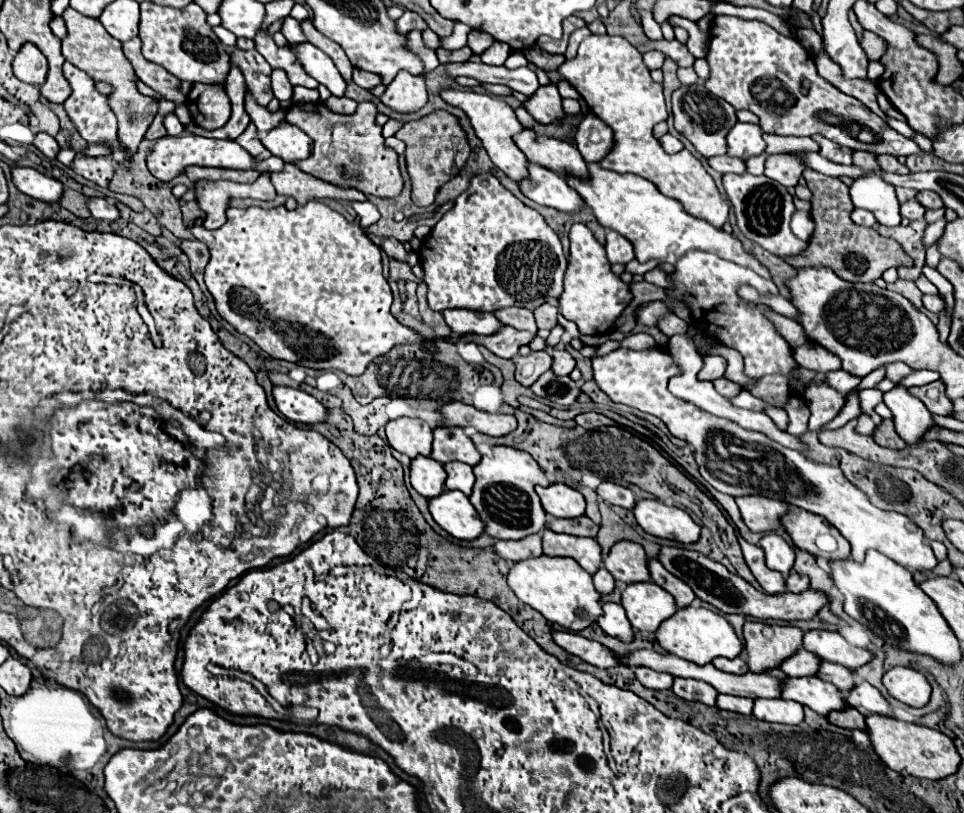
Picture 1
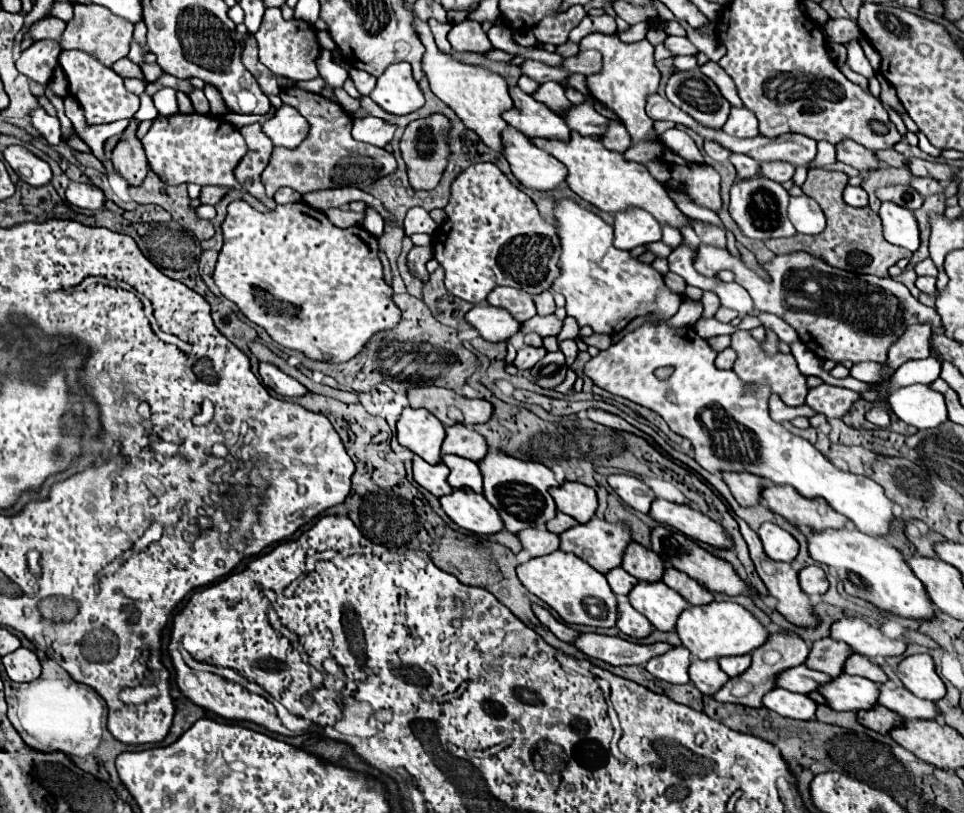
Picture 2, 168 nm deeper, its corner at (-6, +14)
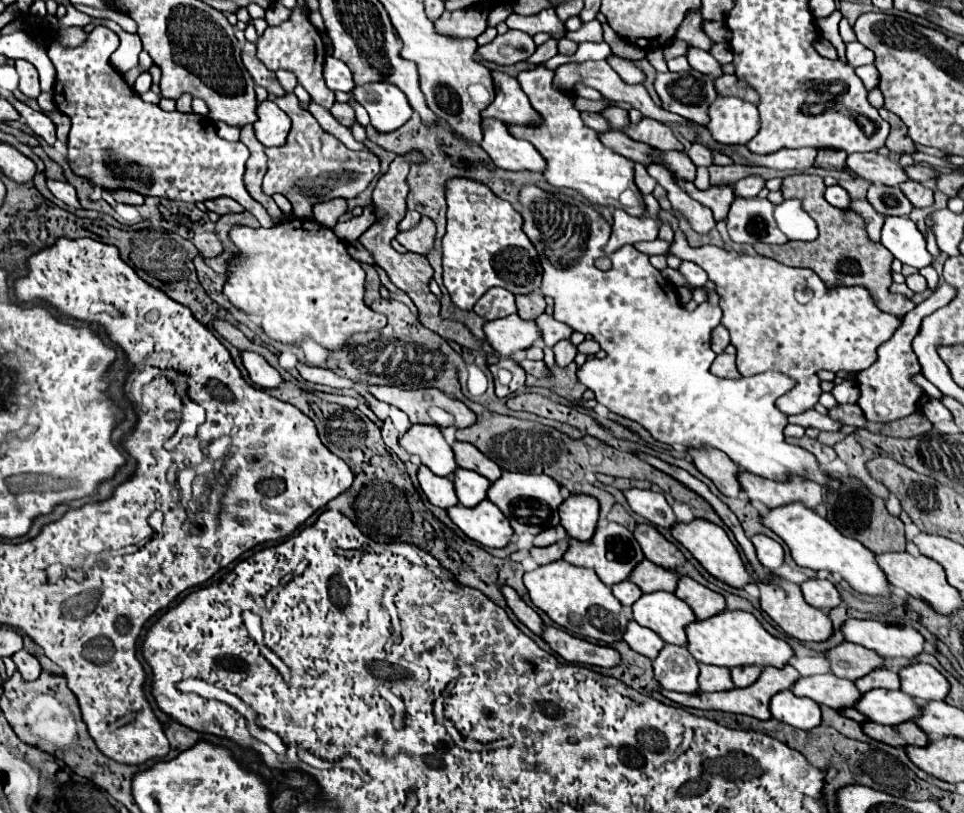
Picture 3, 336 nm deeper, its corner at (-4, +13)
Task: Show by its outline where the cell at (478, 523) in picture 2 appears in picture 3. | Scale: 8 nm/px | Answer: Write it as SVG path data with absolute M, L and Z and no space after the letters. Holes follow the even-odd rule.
M482 501L472 509L456 505L448 509L448 515L466 537L484 547L506 547L514 533L508 519L490 501Z

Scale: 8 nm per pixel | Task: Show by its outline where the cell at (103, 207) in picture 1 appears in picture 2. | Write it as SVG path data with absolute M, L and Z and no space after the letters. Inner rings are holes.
M70 182L66 190L66 200L72 206L84 208L84 210L102 210L106 204L106 196L100 188L92 184L80 184L80 182Z

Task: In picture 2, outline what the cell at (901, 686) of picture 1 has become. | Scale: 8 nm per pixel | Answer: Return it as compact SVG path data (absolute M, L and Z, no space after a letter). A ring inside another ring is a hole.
M916 654L916 656L904 658L898 664L896 676L918 698L938 700L946 694L944 682L938 678L936 668L934 668L934 660L928 654Z

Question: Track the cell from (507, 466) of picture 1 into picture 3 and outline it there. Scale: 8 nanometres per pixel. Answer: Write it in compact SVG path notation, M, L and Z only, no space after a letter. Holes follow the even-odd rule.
M504 471L498 481L494 481L488 489L488 499L508 517L516 535L530 533L538 535L548 527L558 525L558 507L564 501L560 495L560 485L548 475L532 475L532 473L514 473Z

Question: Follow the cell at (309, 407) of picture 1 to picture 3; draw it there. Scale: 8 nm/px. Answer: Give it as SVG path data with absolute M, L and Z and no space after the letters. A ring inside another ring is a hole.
M242 351L240 357L242 357L242 365L246 367L246 371L248 371L252 383L256 383L256 385L260 385L260 387L264 387L264 389L272 389L272 387L276 387L276 385L282 383L280 373L278 373L274 367L270 367L270 365L266 363L266 359L260 357L258 353Z

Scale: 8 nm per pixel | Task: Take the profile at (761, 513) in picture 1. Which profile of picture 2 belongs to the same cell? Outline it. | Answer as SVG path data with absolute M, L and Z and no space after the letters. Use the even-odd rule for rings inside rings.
M726 472L724 480L728 484L728 488L732 490L734 498L744 506L756 506L760 504L762 498L762 486L764 486L764 478L758 478L754 474L736 474L736 472Z

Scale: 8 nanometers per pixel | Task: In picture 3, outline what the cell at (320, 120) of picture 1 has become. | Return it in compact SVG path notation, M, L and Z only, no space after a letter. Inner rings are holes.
M294 93L286 97L268 95L286 115L292 119L292 129L288 133L286 145L266 149L268 157L268 173L264 177L264 193L274 195L280 193L292 203L292 213L298 219L312 219L312 207L322 201L330 201L336 197L352 199L362 193L368 183L380 173L380 161L370 151L350 151L340 143L334 135L326 133L318 121L300 107Z

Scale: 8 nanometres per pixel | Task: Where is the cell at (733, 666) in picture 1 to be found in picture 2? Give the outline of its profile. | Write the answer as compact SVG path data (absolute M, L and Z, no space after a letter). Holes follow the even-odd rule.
M742 654L742 658L718 658L720 668L730 676L740 676L750 666L750 654Z

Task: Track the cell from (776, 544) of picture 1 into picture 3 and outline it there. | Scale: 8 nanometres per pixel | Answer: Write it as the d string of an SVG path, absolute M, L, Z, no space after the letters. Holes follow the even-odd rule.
M754 535L750 539L754 543L758 561L768 569L768 571L776 571L782 563L784 563L784 549L780 543L776 543L774 539L766 537L766 535Z

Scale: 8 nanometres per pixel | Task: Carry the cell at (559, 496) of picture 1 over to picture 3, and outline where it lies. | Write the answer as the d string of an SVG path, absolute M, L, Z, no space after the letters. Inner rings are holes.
M570 495L558 509L560 525L570 539L592 539L598 523L598 501L588 495Z

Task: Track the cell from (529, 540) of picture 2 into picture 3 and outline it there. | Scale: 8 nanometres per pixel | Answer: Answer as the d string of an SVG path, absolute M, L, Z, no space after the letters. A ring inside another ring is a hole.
M564 539L564 541L560 541L560 543L554 543L554 545L550 545L550 547L542 547L542 549L532 547L530 553L532 553L532 559L534 559L538 565L548 565L548 563L552 563L552 561L562 559L566 549L568 549L568 539Z

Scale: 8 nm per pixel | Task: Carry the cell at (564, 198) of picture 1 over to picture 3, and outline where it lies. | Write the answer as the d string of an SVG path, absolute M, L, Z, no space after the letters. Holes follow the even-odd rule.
M482 119L480 125L484 127L484 139L480 147L490 155L496 167L508 171L544 171L546 163L542 155L528 141L512 137L502 121Z

